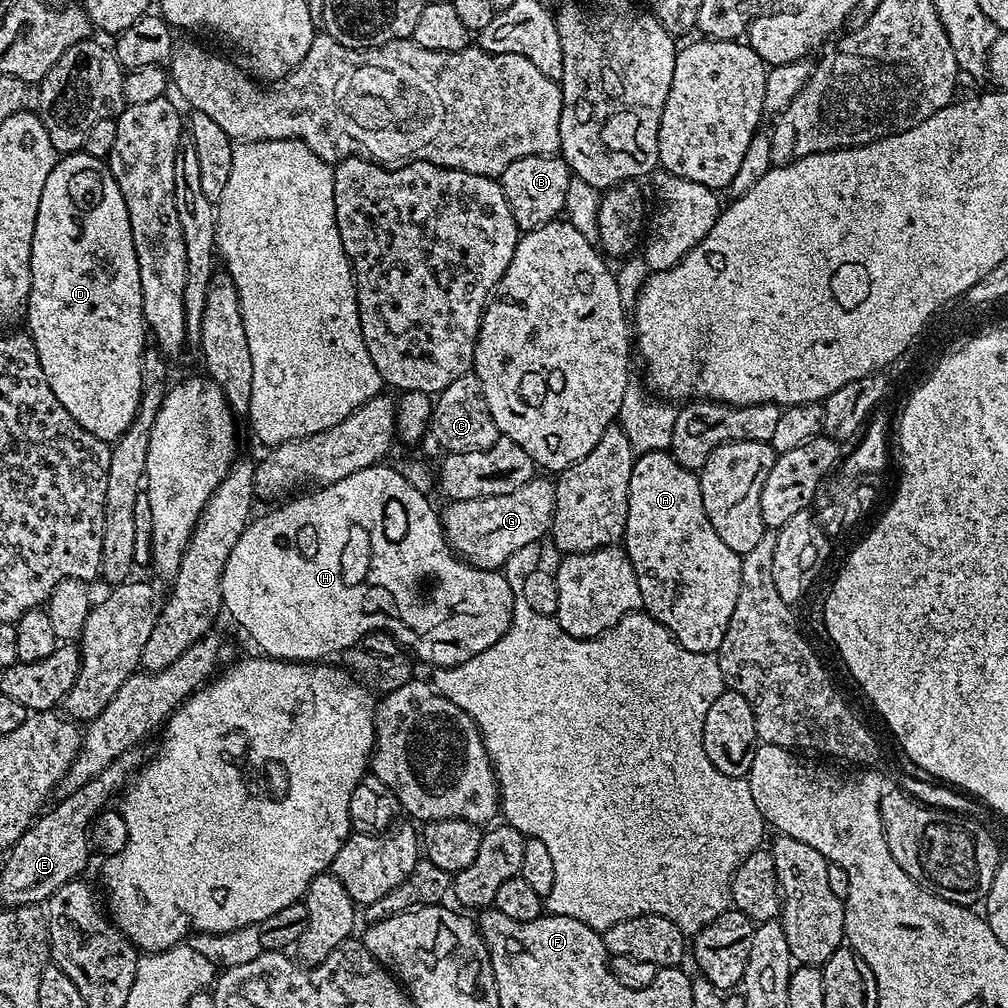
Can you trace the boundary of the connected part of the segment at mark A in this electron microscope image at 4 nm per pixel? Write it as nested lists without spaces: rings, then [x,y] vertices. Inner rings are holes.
[[[671,451],[642,453],[633,459],[622,547],[634,566],[638,590],[642,590],[643,611],[666,626],[686,650],[719,653],[726,626],[730,626],[730,614],[734,614],[734,602],[738,602],[741,553],[730,550],[718,538],[718,530],[706,518],[706,506],[702,506],[699,475],[691,468],[683,468]]]

